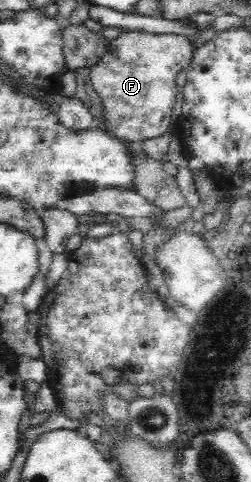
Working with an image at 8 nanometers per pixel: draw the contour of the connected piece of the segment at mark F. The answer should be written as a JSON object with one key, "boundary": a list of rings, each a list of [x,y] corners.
{"boundary":[[[126,30],[109,41],[104,56],[90,67],[89,72],[92,87],[102,103],[102,126],[94,121],[92,128],[135,145],[171,131],[178,92],[176,78],[190,66],[196,42],[196,33],[156,34]]]}

